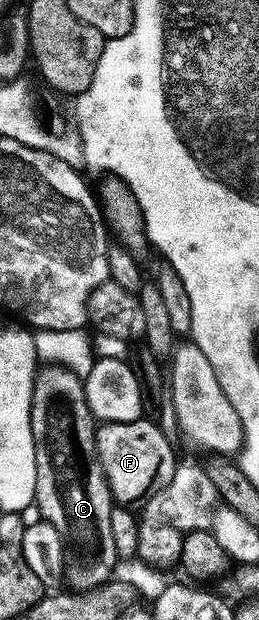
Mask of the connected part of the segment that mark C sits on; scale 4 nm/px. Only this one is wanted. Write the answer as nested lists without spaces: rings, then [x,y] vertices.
[[[46,364],[36,370],[30,407],[38,481],[36,500],[42,518],[59,531],[65,544],[63,577],[74,590],[104,585],[119,564],[115,538],[111,536],[111,511],[115,507],[105,473],[97,459],[95,418],[89,409],[82,378],[70,369]]]

